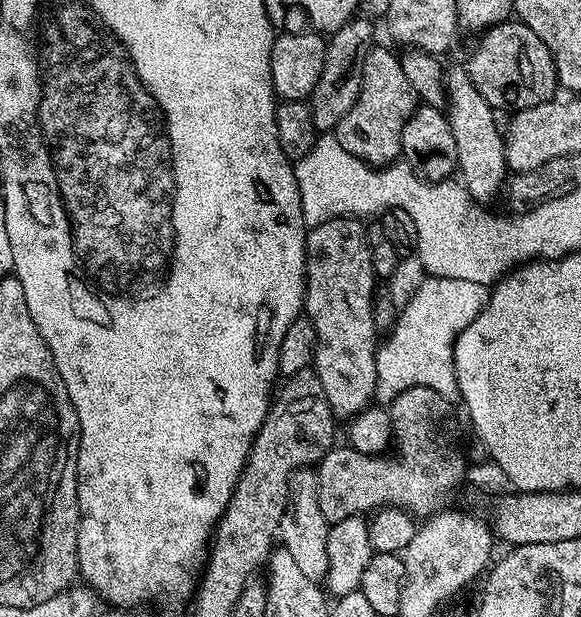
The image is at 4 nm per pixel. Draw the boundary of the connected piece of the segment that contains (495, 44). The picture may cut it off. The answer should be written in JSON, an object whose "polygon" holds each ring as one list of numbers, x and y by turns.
{"polygon":[[504,20,486,29,465,64,466,72,479,94,494,109,511,106,525,109,552,99,558,89,557,71,546,44,530,27,518,20]]}

